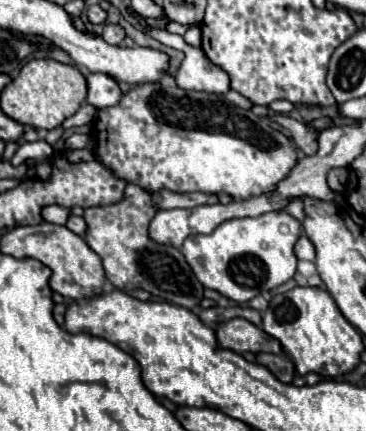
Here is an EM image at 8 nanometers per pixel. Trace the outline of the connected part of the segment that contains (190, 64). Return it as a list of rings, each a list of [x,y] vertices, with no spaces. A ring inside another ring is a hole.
[[[151,28],[147,34],[165,46],[184,52],[185,60],[181,68],[173,72],[173,78],[179,88],[199,90],[207,94],[227,94],[231,90],[229,74],[223,68],[215,66],[201,48],[187,44],[181,36],[169,34],[167,30]]]

